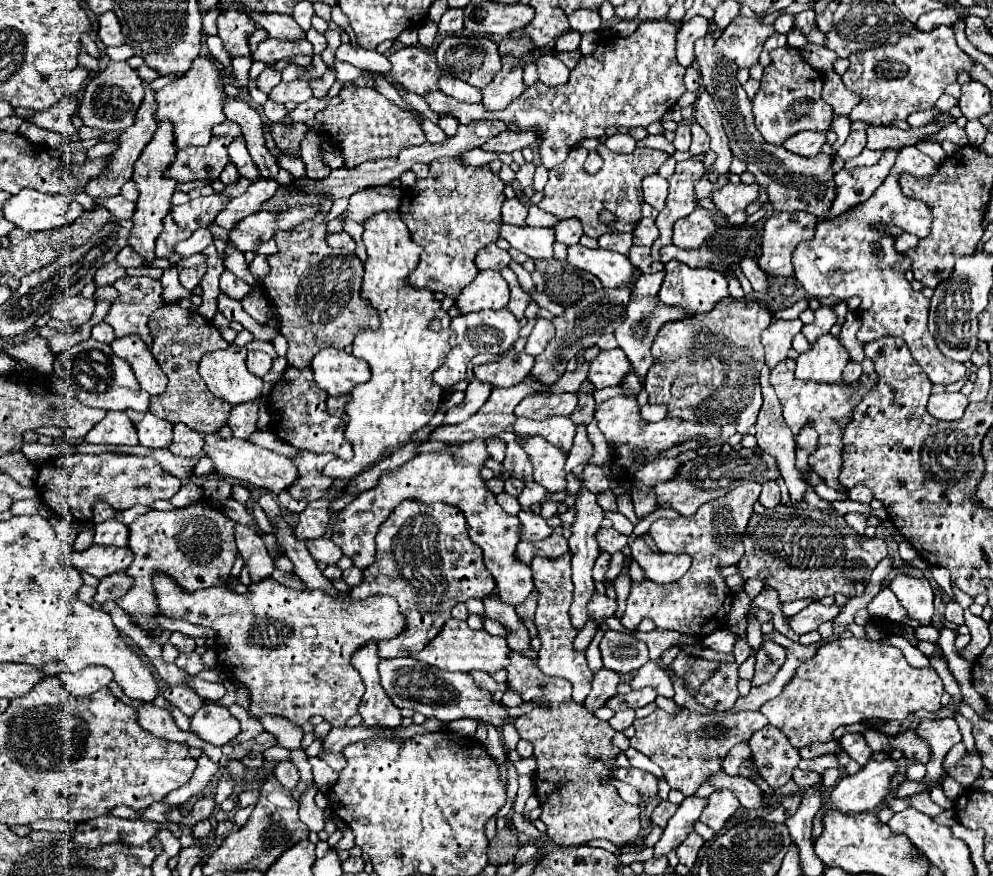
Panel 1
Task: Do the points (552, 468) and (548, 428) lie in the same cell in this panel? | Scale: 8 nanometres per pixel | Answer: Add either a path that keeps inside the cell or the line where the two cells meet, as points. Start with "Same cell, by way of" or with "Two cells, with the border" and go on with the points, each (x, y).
Two cells, with the border (515, 434), (521, 436), (541, 435), (546, 441), (553, 443), (559, 450), (563, 451), (563, 454), (567, 455)

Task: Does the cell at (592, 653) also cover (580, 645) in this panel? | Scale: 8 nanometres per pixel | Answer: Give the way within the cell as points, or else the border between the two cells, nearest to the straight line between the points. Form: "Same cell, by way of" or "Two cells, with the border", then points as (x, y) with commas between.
Two cells, with the border (585, 653), (600, 626)

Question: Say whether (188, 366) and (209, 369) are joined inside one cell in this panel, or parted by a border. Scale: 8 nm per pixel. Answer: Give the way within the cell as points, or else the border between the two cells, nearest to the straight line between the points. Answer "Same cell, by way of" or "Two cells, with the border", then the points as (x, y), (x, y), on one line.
Two cells, with the border (227, 348), (206, 353), (199, 360), (198, 371), (200, 377), (202, 377), (203, 382), (206, 382), (210, 393), (214, 394), (214, 397)

